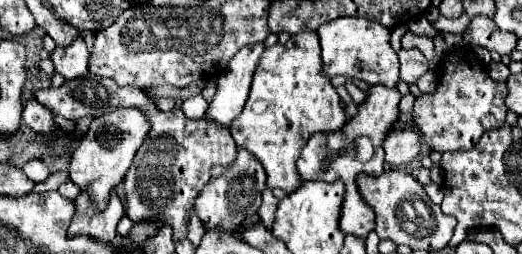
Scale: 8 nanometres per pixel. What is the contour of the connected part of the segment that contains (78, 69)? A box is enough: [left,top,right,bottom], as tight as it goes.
[50,39,90,79]

